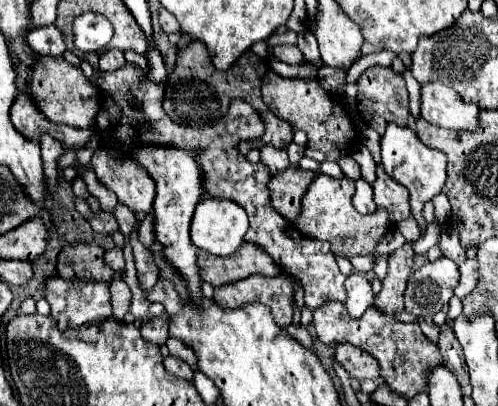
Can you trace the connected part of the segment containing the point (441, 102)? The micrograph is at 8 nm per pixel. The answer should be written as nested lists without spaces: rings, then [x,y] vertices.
[[[440,82],[424,84],[420,88],[420,112],[422,118],[440,128],[452,130],[474,130],[478,126],[480,108],[466,104],[462,98]]]

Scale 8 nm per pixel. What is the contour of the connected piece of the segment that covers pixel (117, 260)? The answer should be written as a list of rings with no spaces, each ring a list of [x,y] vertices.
[[[112,248],[106,252],[104,256],[106,264],[114,270],[114,272],[122,272],[124,270],[124,256],[122,256],[122,248]]]

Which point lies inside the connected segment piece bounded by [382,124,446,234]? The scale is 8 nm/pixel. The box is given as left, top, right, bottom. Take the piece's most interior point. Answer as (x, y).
(422, 170)

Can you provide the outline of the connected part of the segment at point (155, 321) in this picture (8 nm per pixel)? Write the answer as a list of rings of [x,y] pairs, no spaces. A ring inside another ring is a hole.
[[[164,312],[162,316],[158,318],[150,318],[142,324],[142,336],[148,340],[148,342],[154,342],[154,344],[164,344],[168,338],[170,338],[170,332],[168,332],[168,324],[170,324],[170,316]]]

